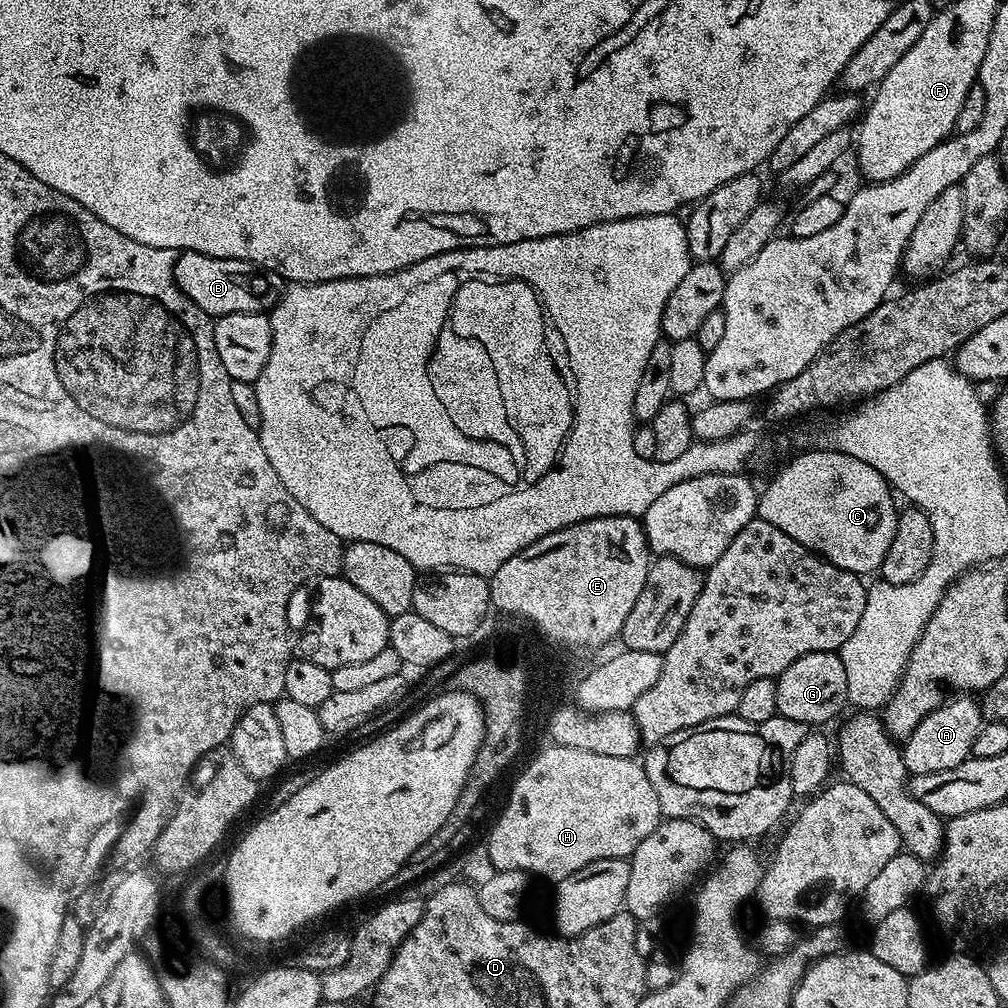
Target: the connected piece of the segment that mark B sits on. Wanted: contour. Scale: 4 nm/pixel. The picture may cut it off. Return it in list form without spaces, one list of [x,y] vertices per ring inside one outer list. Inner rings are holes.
[[[181,251],[177,255],[174,282],[180,287],[182,294],[186,294],[190,302],[194,302],[194,306],[213,318],[243,312],[267,313],[276,307],[282,291],[282,277],[277,272],[265,271],[261,274],[248,260],[207,256],[201,252]]]

